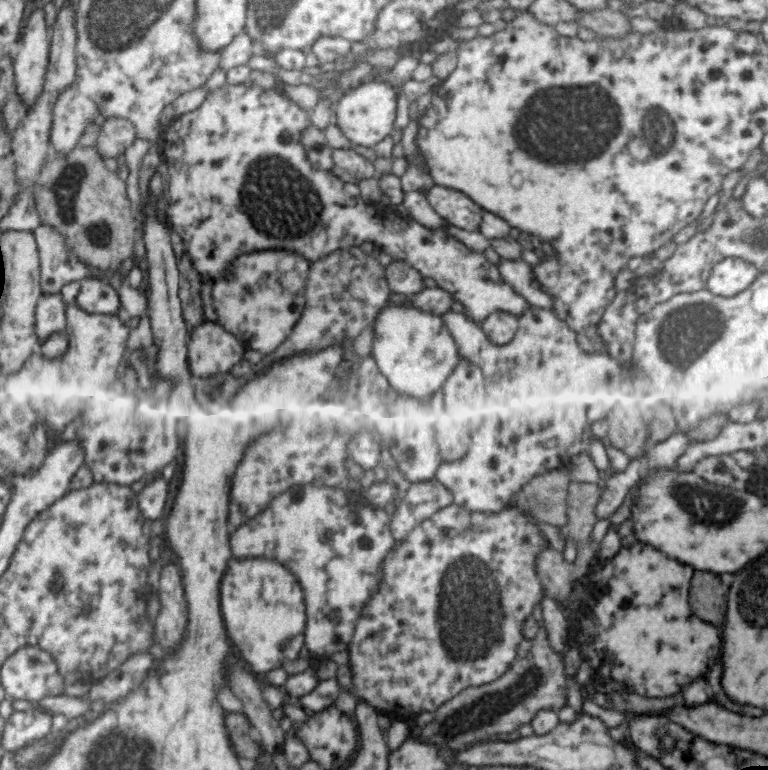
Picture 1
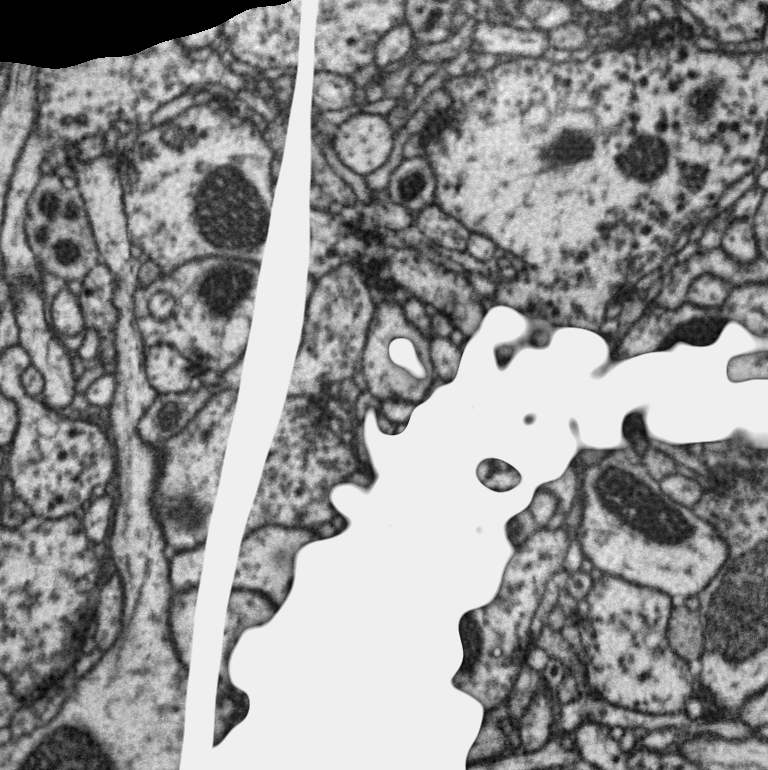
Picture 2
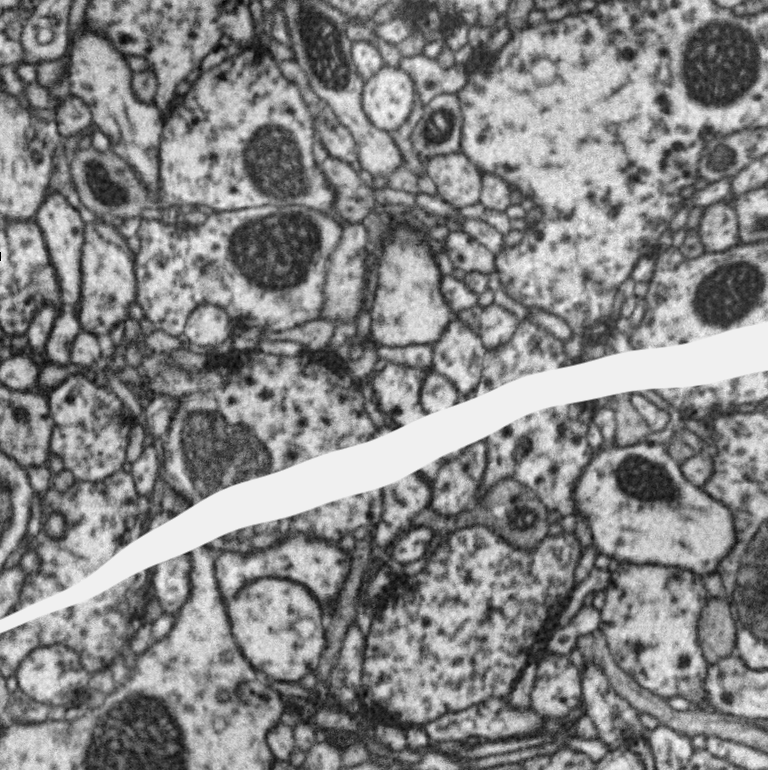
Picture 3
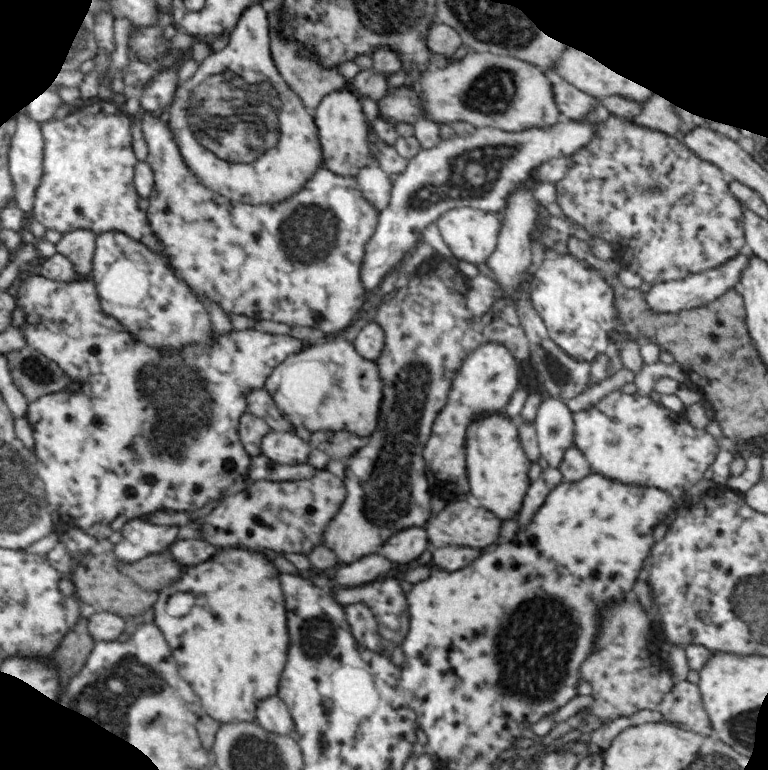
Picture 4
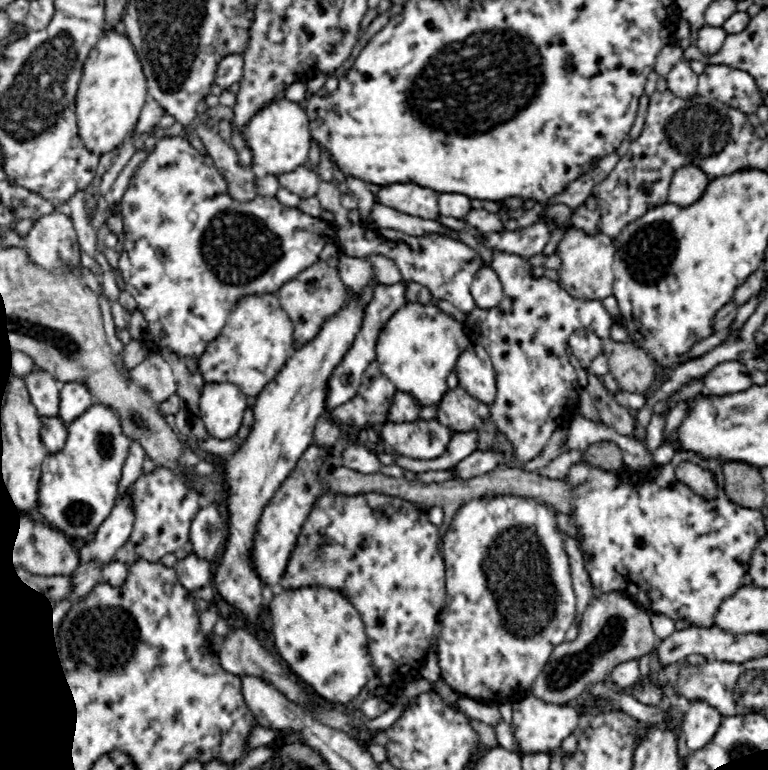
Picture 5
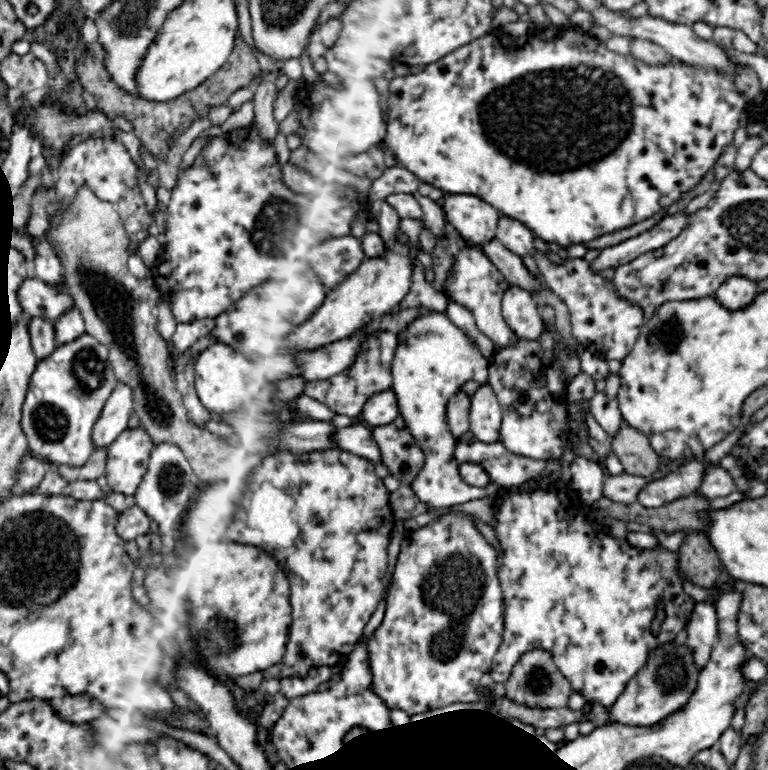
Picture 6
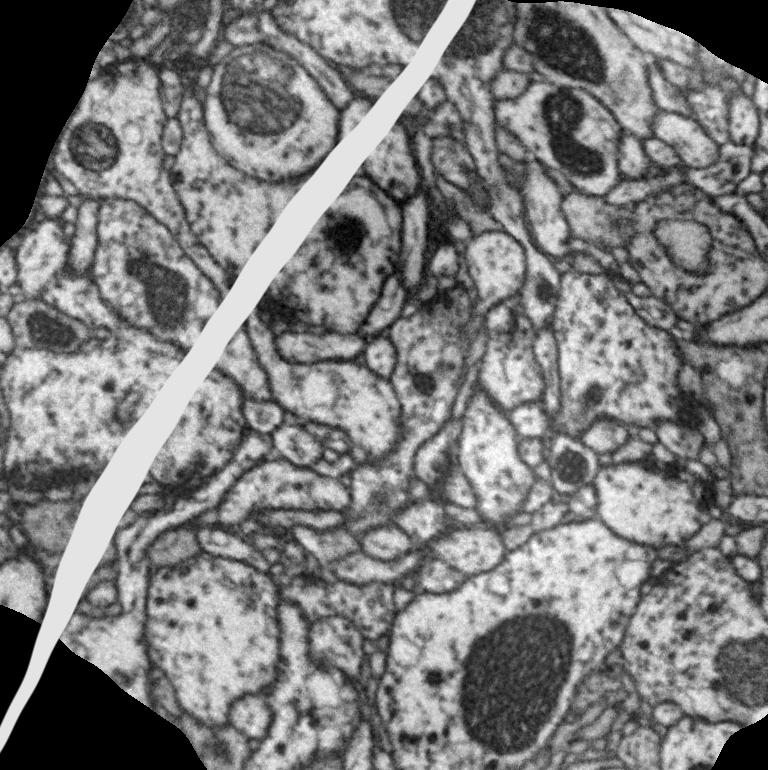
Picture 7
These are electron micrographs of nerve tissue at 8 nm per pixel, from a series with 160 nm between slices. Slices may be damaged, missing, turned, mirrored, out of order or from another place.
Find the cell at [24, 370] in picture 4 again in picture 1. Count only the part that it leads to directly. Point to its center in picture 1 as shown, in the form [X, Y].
[536, 683]

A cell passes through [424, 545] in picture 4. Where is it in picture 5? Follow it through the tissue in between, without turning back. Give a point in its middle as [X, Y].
[487, 286]

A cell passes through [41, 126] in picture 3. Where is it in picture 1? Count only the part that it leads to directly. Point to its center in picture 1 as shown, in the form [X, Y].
[13, 343]

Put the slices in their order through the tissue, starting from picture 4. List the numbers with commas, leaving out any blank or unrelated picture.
4, 7, 6, 5, 1, 2, 3

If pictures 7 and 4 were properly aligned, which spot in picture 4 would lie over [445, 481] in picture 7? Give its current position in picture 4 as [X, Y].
[444, 466]

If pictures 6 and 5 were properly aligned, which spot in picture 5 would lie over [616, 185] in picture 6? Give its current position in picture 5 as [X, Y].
[544, 134]

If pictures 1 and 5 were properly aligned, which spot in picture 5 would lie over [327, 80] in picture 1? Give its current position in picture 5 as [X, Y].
[244, 109]

